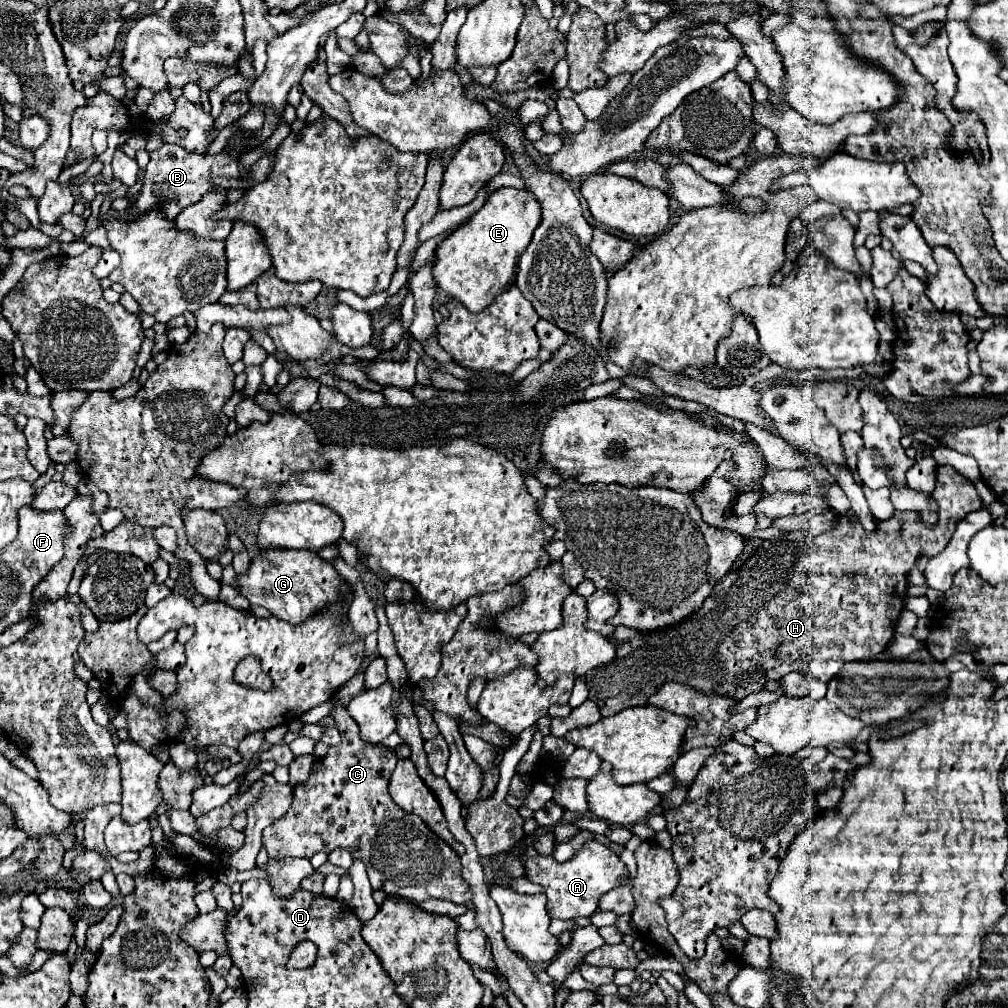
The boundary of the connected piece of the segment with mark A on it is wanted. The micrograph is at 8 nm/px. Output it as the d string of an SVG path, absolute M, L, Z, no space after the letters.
M591 840L571 860L563 864L557 862L553 856L531 856L525 864L525 876L545 888L547 910L551 918L567 920L581 916L589 918L595 912L599 898L609 890L621 886L621 878L629 878L629 870L623 860L615 856L609 848Z

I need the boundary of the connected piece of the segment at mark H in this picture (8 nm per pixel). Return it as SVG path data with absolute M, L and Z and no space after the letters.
M951 468L951 480L949 480L949 476L945 476L945 480L937 482L931 498L937 502L937 508L939 508L939 520L933 526L927 526L917 512L895 512L889 520L877 520L877 518L873 518L875 520L875 530L869 532L869 530L863 528L863 524L861 524L857 514L853 514L853 516L837 514L833 528L823 532L823 534L819 534L819 536L807 536L805 530L797 530L797 532L787 532L787 534L783 534L779 538L763 540L759 544L759 548L743 562L741 568L731 570L723 580L719 580L719 584L715 584L711 596L687 620L681 620L679 624L673 624L673 626L667 626L667 628L661 628L661 630L653 630L651 634L643 634L643 632L637 632L637 630L627 628L627 626L617 626L615 632L611 634L619 642L615 658L609 664L599 666L599 668L591 670L589 674L585 674L585 682L589 686L589 698L599 706L601 716L613 716L613 714L617 714L617 712L621 712L625 708L631 708L631 706L645 706L649 696L653 696L663 686L663 682L687 684L687 686L691 686L691 688L695 688L695 690L699 690L703 694L721 694L721 696L727 696L727 698L733 698L733 700L743 700L745 696L749 696L753 692L761 692L765 682L779 680L787 672L795 670L795 672L803 672L803 674L813 674L813 676L819 676L823 682L829 682L847 662L861 660L861 658L873 658L873 656L885 652L887 646L889 646L889 640L895 636L895 626L897 626L897 620L901 616L901 610L903 610L903 604L905 604L905 592L907 592L907 586L909 586L909 582L907 582L907 570L909 568L905 568L905 566L897 568L897 562L893 562L893 566L891 566L891 558L897 560L895 556L897 554L901 556L903 548L905 548L905 552L909 552L907 546L915 538L913 532L933 532L933 534L935 532L945 532L945 544L947 544L947 540L951 538L951 534L955 530L955 522L959 520L955 516L963 518L973 508L981 508L983 506L979 496L977 496L977 490L971 484L971 480L967 480L965 476L961 478L953 468Z

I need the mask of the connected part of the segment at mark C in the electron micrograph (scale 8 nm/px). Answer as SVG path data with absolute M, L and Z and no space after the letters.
M337 698L333 700L335 710L331 712L331 716L335 718L337 728L341 732L341 744L331 746L327 756L315 760L309 778L293 788L293 804L287 810L287 814L263 830L263 848L267 850L269 858L309 858L315 852L329 854L335 848L345 848L353 858L361 858L365 862L373 890L385 890L391 896L401 896L413 902L441 898L453 904L469 904L473 890L465 884L461 876L461 862L457 852L439 836L435 836L435 832L431 832L427 824L419 820L419 816L403 812L391 800L387 784L397 764L395 750L363 742L359 736L359 728L355 728L355 720L351 720L351 716Z

